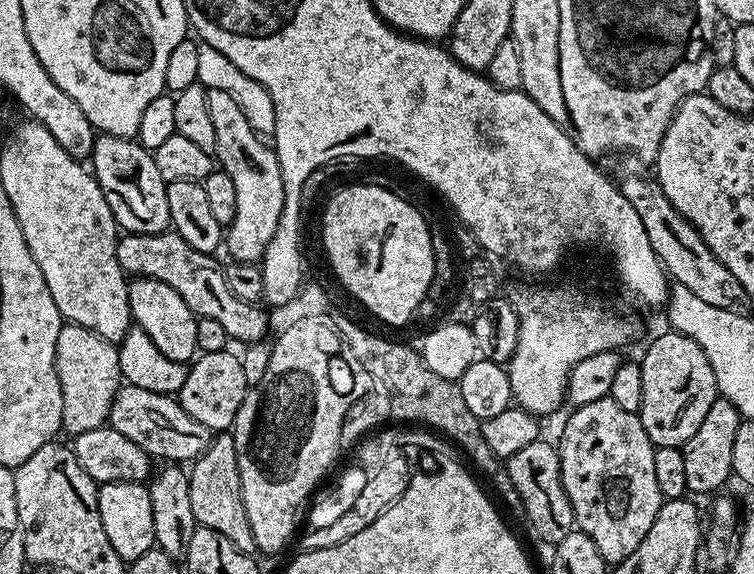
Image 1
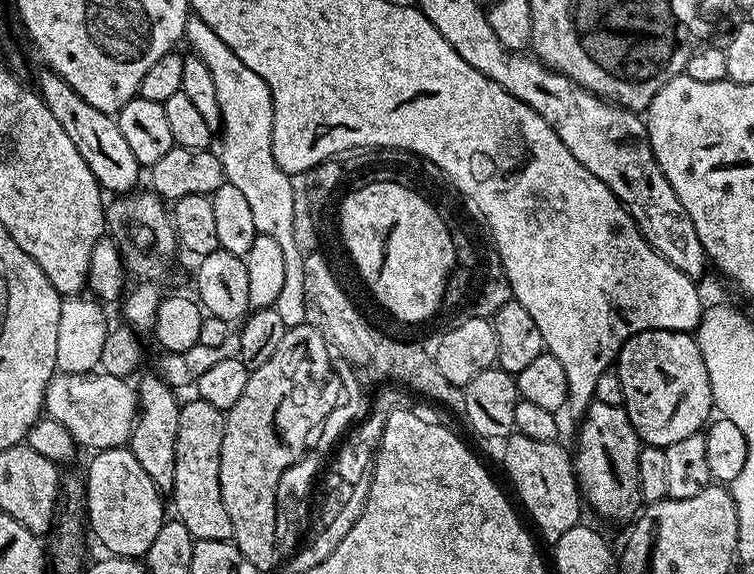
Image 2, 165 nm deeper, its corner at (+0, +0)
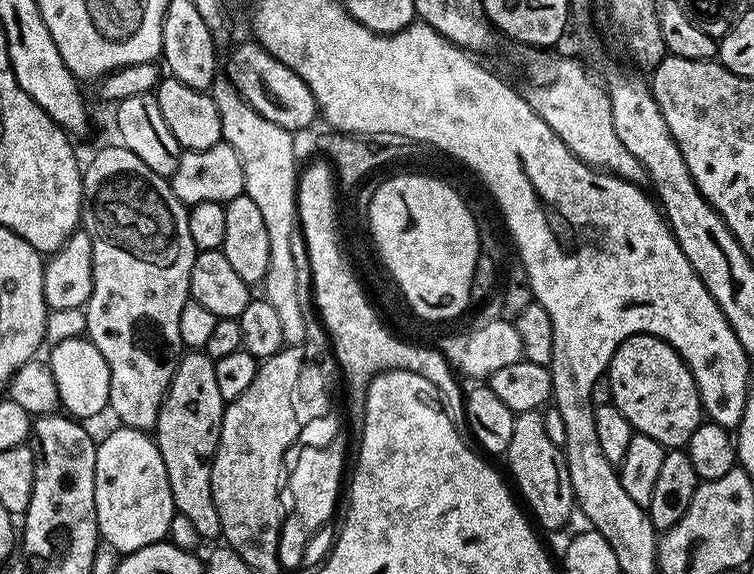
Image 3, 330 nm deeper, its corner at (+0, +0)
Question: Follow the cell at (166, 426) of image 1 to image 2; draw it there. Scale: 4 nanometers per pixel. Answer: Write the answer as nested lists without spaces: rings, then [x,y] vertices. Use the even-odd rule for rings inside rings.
[[[60,372],[53,376],[52,381],[46,386],[44,412],[47,419],[62,422],[62,426],[66,426],[66,430],[70,430],[70,434],[76,439],[77,445],[84,447],[85,444],[86,447],[92,448],[91,450],[123,448],[132,436],[132,427],[136,425],[138,415],[138,392],[128,383],[127,379],[118,376]]]

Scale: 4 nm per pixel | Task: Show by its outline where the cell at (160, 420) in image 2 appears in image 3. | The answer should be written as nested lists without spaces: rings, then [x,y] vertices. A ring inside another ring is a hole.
[[[123,146],[104,148],[93,158],[82,172],[82,206],[80,207],[80,223],[83,231],[90,234],[92,247],[92,293],[87,304],[82,309],[82,323],[86,329],[87,339],[101,352],[109,366],[109,402],[108,408],[117,416],[119,423],[126,428],[137,428],[151,433],[158,422],[158,410],[164,401],[164,395],[176,372],[178,357],[182,352],[178,321],[182,314],[182,306],[186,306],[190,299],[190,270],[194,266],[194,258],[198,249],[194,246],[194,238],[190,238],[188,225],[188,208],[174,194],[171,183],[165,177],[154,174],[138,154]]]

